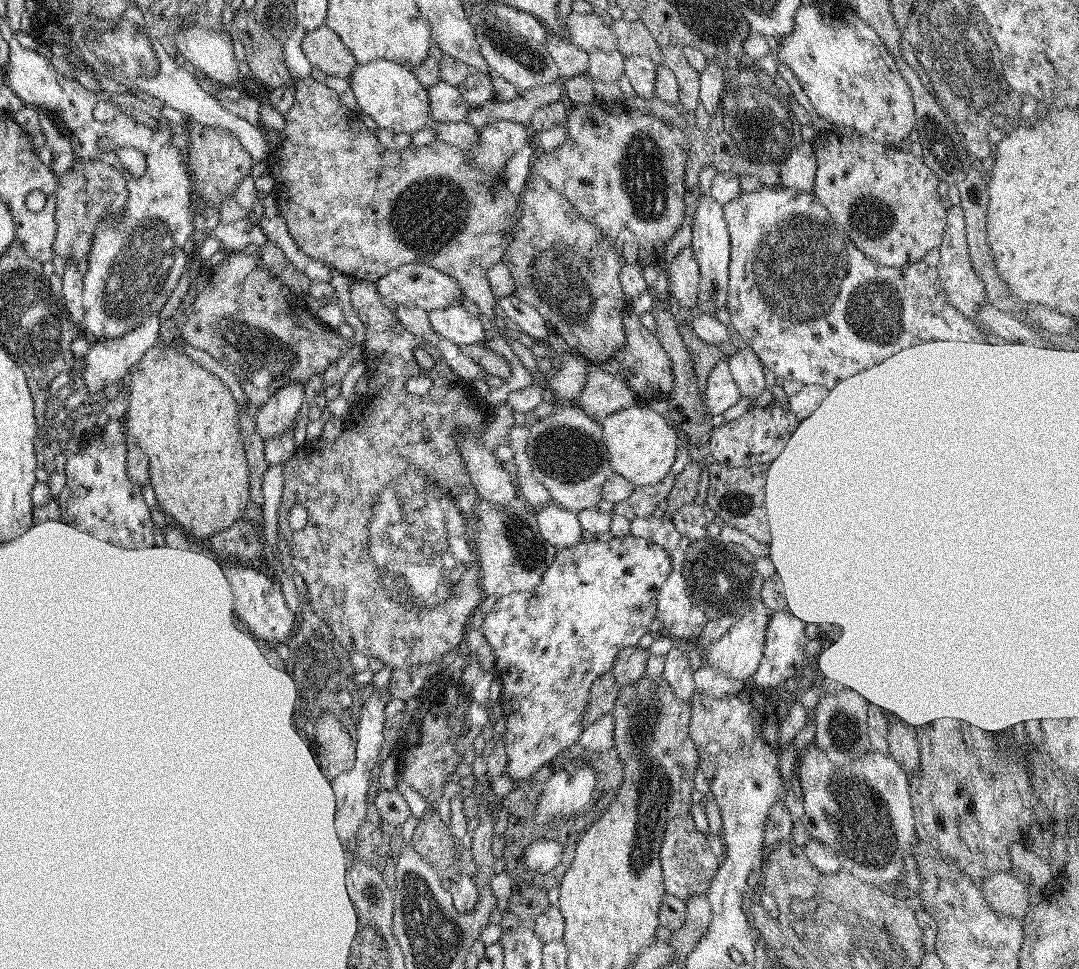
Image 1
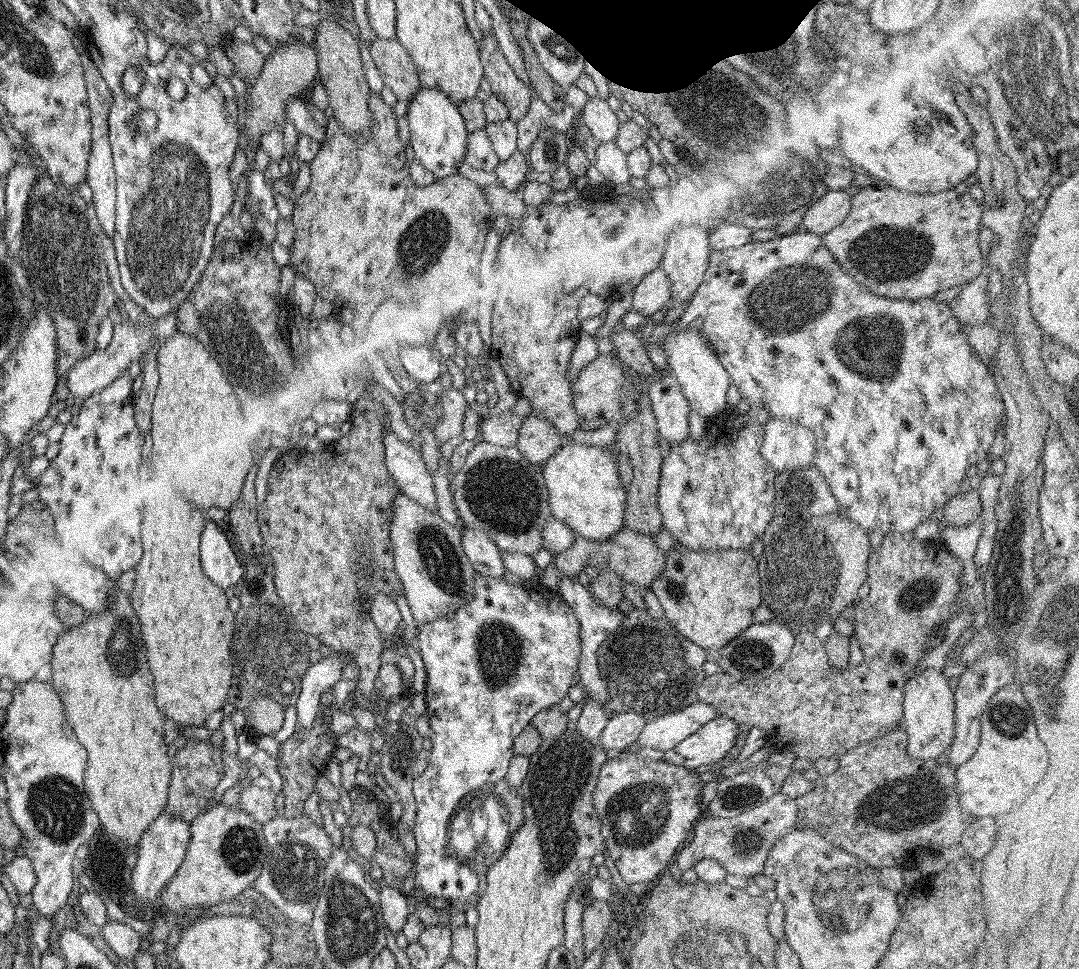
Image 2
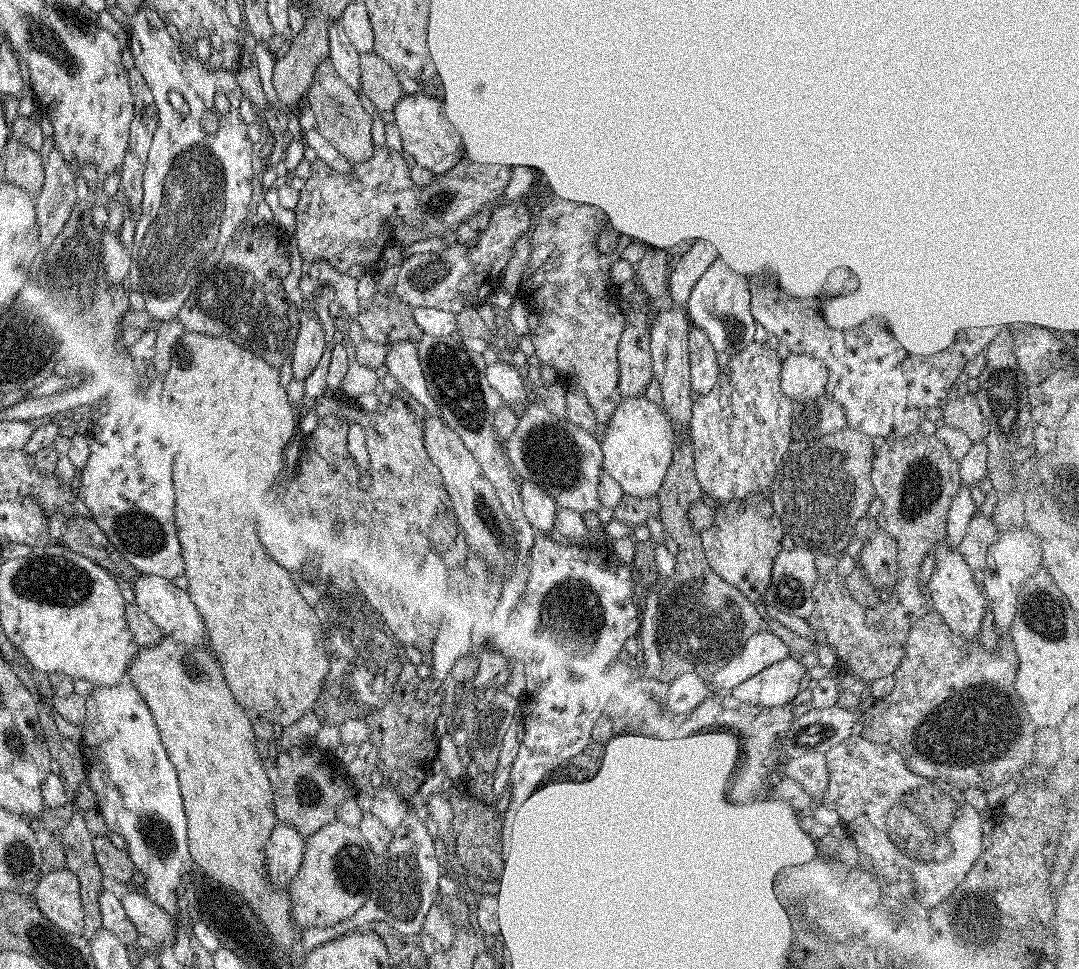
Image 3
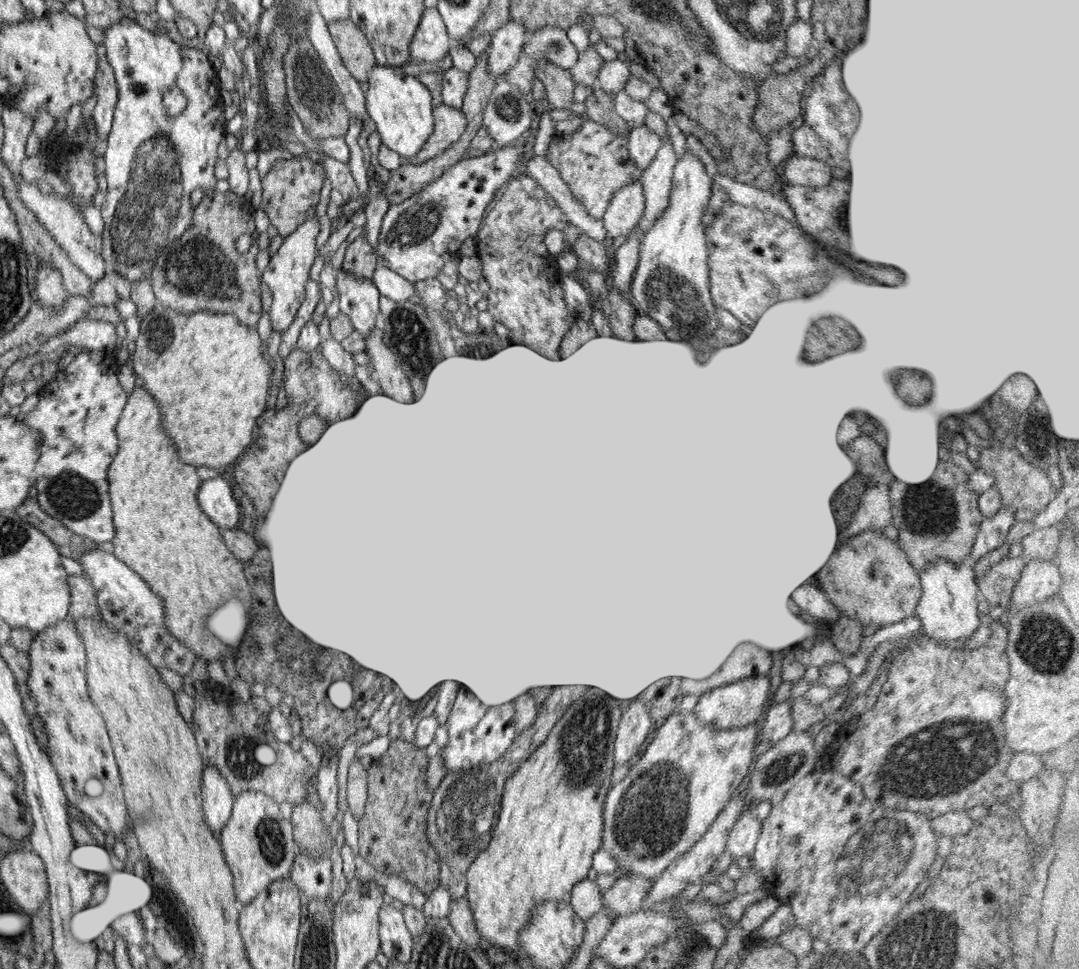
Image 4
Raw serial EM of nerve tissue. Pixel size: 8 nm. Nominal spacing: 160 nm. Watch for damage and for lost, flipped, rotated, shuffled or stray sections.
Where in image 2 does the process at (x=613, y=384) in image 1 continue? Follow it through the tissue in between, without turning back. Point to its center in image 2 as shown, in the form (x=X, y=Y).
(x=540, y=438)

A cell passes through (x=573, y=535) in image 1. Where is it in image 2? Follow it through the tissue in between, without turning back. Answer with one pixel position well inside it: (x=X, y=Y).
(x=483, y=553)

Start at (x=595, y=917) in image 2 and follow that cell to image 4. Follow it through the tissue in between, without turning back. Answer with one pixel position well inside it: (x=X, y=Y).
(x=626, y=898)

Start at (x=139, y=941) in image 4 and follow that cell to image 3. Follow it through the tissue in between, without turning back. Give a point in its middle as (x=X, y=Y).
(x=146, y=918)

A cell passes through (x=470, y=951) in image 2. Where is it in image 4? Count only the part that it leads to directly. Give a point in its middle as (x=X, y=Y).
(x=461, y=921)

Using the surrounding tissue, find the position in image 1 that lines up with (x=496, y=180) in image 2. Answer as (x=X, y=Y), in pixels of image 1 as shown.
(x=486, y=130)

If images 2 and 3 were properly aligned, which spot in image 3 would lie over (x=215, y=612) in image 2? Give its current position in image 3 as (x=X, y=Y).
(x=291, y=612)

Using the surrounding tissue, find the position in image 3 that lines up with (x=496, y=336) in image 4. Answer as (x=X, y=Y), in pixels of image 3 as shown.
(x=540, y=372)

